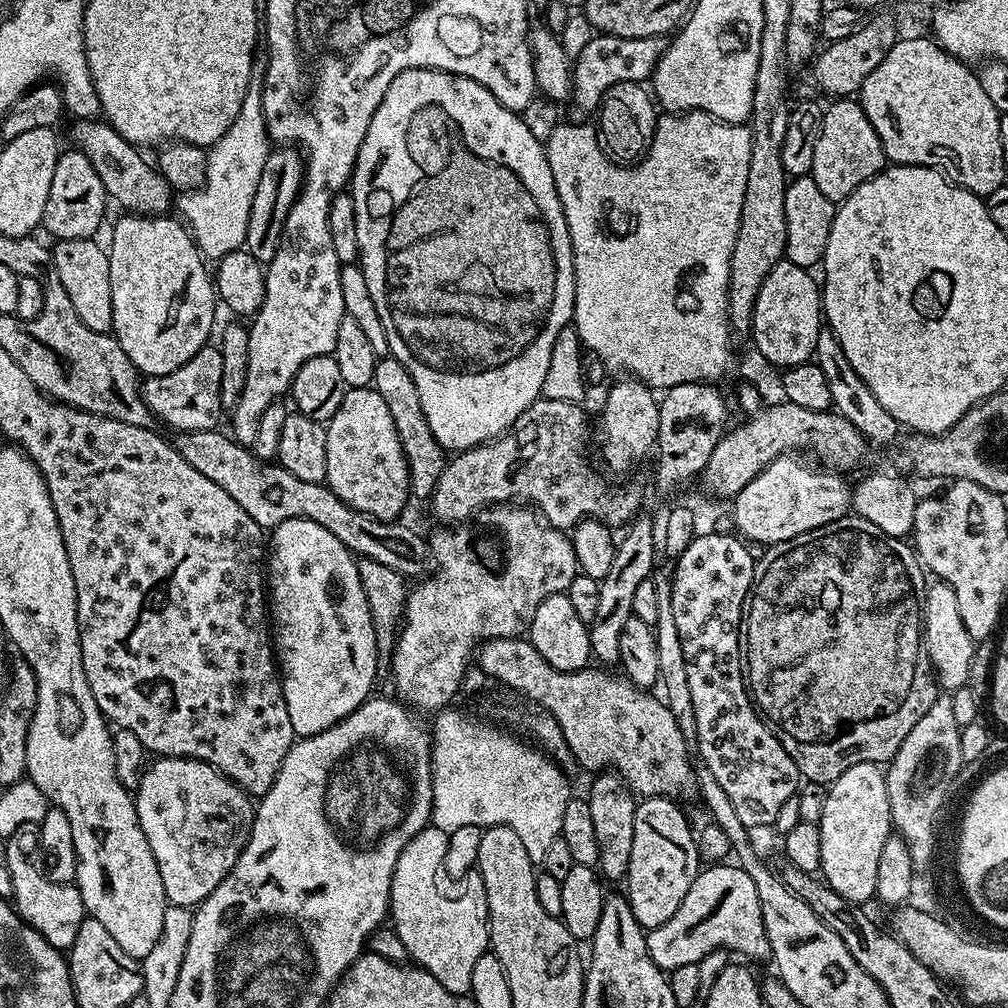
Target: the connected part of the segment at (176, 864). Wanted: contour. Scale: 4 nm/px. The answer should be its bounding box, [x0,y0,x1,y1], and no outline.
[134,756,254,909]

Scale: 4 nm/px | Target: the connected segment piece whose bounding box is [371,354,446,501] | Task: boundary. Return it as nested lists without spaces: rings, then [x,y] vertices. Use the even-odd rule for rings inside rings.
[[[389,354],[377,359],[371,387],[375,388],[378,394],[382,394],[382,399],[390,410],[390,418],[394,418],[394,430],[398,430],[398,438],[408,463],[411,495],[415,499],[417,496],[418,499],[427,501],[438,486],[438,478],[442,478],[446,453],[434,438],[434,434],[430,434],[430,426],[426,422],[426,416],[422,414],[422,402],[418,402],[418,386],[414,386],[414,378],[406,370],[406,366],[402,366],[398,358]]]

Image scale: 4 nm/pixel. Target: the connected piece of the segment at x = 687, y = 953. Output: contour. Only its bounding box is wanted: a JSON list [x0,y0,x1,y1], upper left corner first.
[646,862,772,974]

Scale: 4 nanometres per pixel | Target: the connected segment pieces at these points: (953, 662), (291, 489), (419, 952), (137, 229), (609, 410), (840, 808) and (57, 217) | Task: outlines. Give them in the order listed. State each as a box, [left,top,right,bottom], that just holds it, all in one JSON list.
[[922,580,977,690],[174,428,430,578],[388,826,490,996],[106,214,218,377],[600,379,660,472],[819,762,894,906],[42,150,110,240]]

